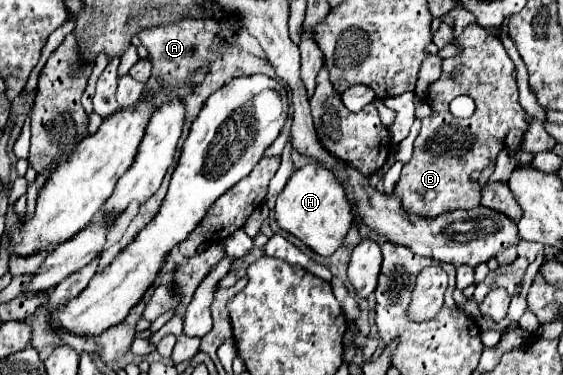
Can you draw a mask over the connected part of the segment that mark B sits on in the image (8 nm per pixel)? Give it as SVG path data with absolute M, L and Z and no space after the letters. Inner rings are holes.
M470 23L454 39L454 45L460 45L462 53L454 55L450 59L444 59L440 79L430 83L430 87L428 87L428 105L430 105L432 113L430 113L430 117L422 119L420 135L414 141L414 155L404 165L400 183L396 185L396 191L394 191L396 195L402 197L402 205L406 211L416 213L416 215L426 215L426 217L436 217L450 209L472 209L472 207L480 205L480 187L478 187L478 183L470 183L470 173L484 171L490 165L490 159L498 157L500 149L504 147L504 139L512 127L516 127L516 129L528 127L524 121L524 109L518 103L518 87L516 87L516 79L512 77L514 67L512 67L512 61L506 55L506 49L500 43L500 39L486 33L480 25ZM458 95L468 95L476 101L476 111L472 117L468 117L468 119L452 117L449 103Z

